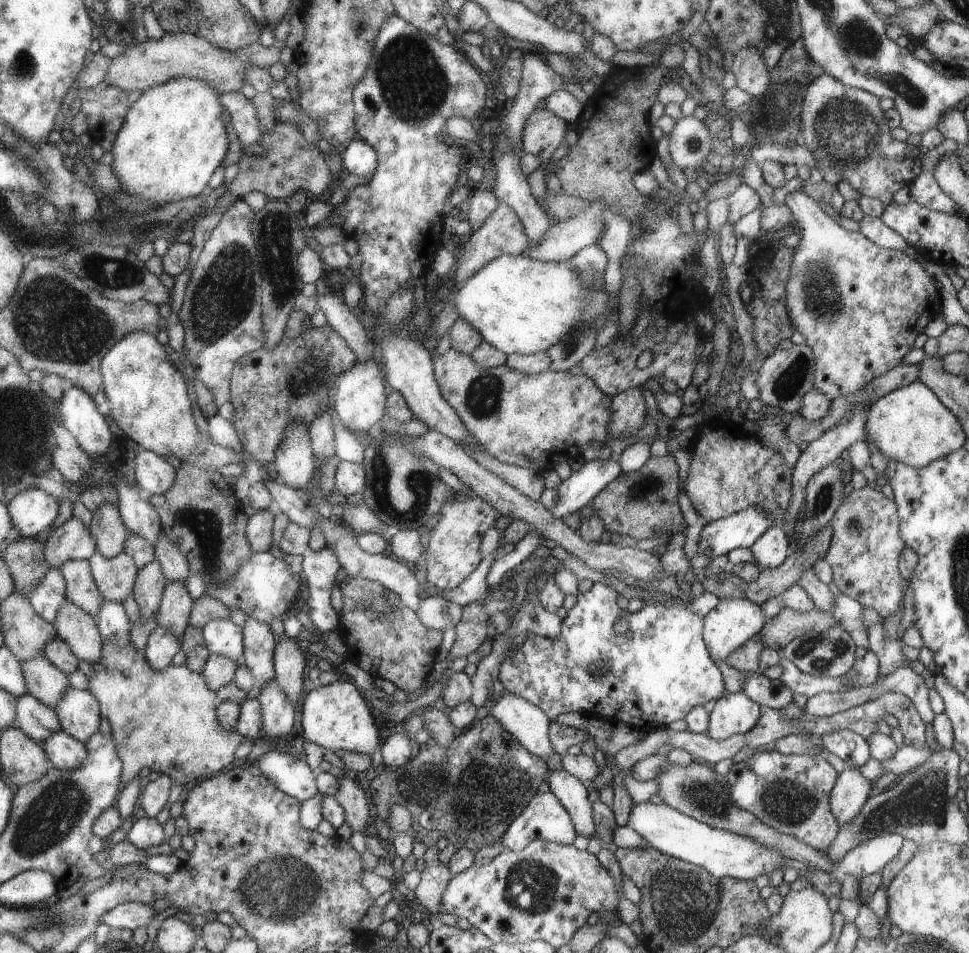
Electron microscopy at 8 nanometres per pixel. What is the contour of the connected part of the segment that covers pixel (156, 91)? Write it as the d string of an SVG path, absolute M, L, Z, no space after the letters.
M176 78L145 90L128 111L110 151L113 154L110 167L124 188L148 204L172 203L208 192L212 176L224 168L224 160L228 160L228 152L232 152L232 136L228 136L228 124L224 124L221 99L222 95L210 82L196 78Z

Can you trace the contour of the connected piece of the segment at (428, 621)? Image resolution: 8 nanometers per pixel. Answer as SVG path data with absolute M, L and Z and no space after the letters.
M442 597L424 598L420 608L416 608L414 612L429 629L441 630L442 632L456 628L463 617L460 605Z

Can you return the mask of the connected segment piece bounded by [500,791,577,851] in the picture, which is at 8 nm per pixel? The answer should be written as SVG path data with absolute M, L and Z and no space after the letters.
M552 792L537 794L522 814L519 814L510 826L500 842L506 851L519 851L526 848L533 840L540 839L548 842L555 842L563 845L572 845L577 836L574 821L570 813L564 808L559 797Z

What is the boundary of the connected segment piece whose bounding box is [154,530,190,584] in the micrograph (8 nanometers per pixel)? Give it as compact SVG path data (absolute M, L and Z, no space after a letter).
M165 530L160 532L160 540L156 542L154 552L155 559L160 564L162 574L168 583L178 582L180 584L182 582L182 584L187 584L190 576L188 560L186 560L184 553L180 552L180 548L174 544L174 541L166 536Z

